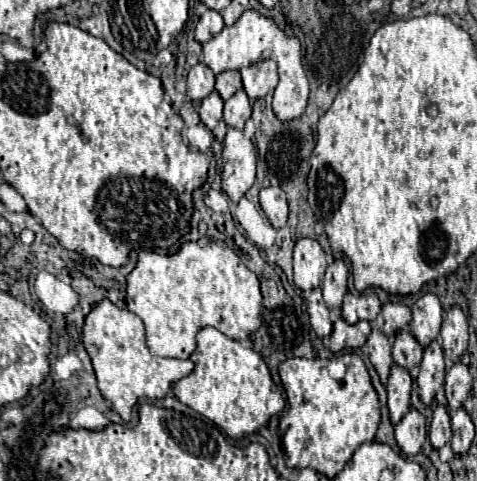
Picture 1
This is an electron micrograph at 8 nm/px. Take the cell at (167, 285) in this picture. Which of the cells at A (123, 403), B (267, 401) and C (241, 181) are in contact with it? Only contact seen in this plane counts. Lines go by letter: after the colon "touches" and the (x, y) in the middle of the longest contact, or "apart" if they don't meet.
A: touches (146, 341)
B: touches (220, 332)
C: apart

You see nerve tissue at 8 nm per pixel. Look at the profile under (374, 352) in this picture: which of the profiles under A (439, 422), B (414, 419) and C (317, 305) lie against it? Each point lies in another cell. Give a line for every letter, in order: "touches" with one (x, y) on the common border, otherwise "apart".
A: apart
B: apart
C: apart

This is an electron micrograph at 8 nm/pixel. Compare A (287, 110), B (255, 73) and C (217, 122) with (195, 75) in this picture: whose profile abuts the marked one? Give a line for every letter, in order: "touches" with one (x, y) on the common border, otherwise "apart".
A: touches (209, 68)
B: apart
C: touches (205, 98)

